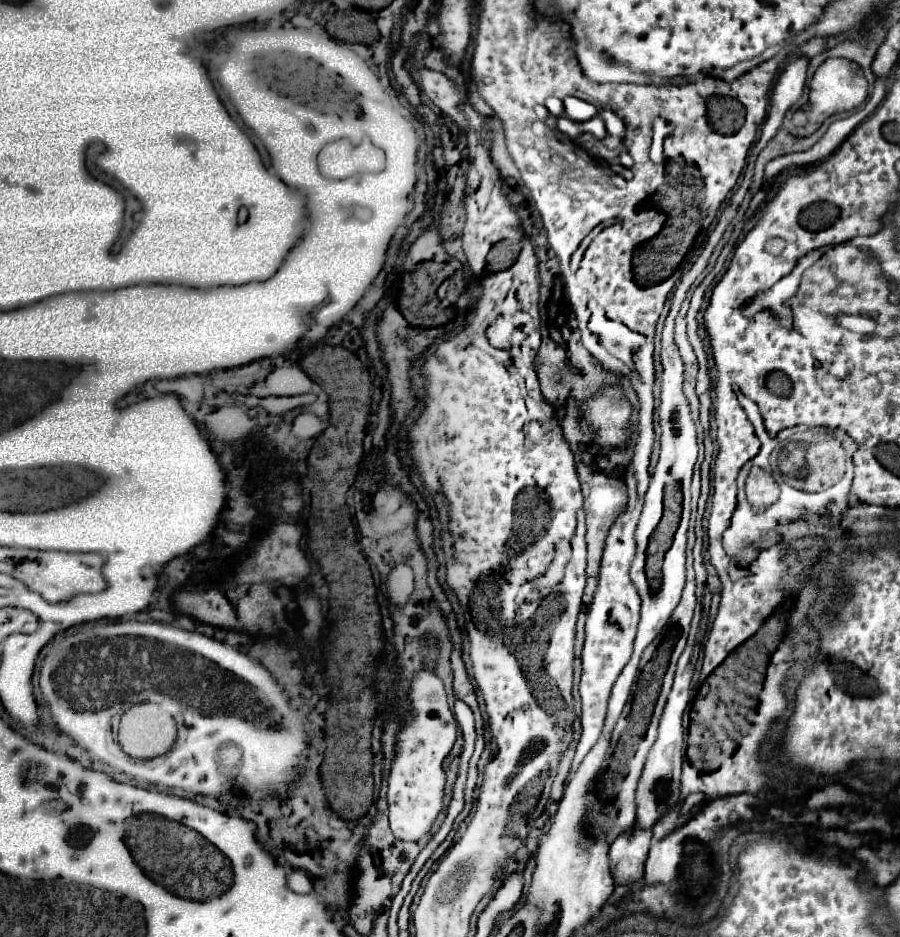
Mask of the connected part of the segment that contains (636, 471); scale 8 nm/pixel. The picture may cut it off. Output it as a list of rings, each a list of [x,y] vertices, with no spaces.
[[[647,418],[647,422],[639,422],[639,430],[637,430],[637,440],[633,444],[633,458],[631,462],[625,466],[627,472],[623,472],[623,480],[627,484],[627,494],[629,494],[629,502],[623,514],[619,514],[619,520],[615,520],[615,524],[611,526],[611,532],[607,534],[605,540],[605,550],[603,550],[603,558],[601,558],[601,568],[599,568],[599,584],[587,614],[587,624],[585,624],[585,646],[583,646],[583,672],[581,672],[581,682],[579,682],[579,692],[581,692],[581,726],[603,726],[605,720],[605,712],[607,712],[607,700],[611,694],[611,686],[617,680],[619,672],[623,670],[623,666],[627,664],[627,660],[631,658],[633,652],[633,640],[635,640],[635,632],[637,632],[637,622],[639,622],[639,592],[635,592],[635,584],[631,584],[631,576],[629,576],[629,568],[631,568],[631,560],[635,558],[635,528],[639,524],[639,516],[643,510],[643,496],[647,492],[649,486],[649,458],[651,458],[651,448],[653,448],[653,440],[655,440],[655,432],[653,432],[653,422],[649,422],[651,418]]]

